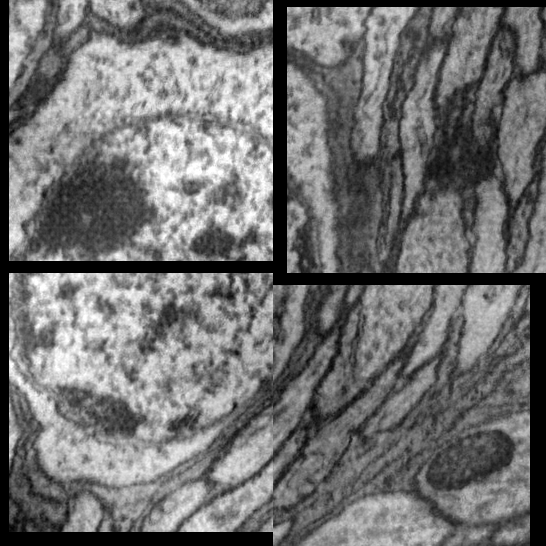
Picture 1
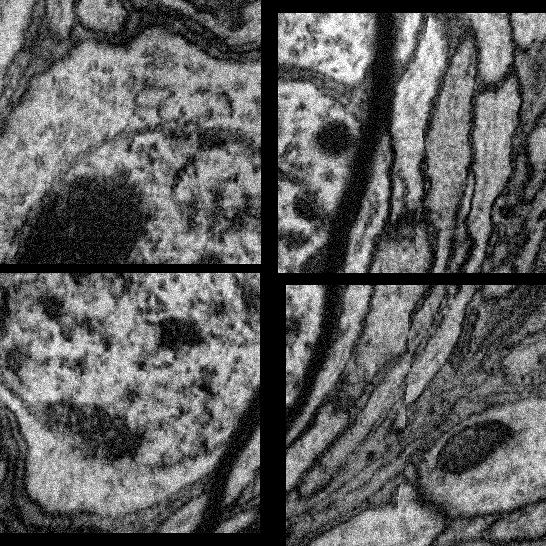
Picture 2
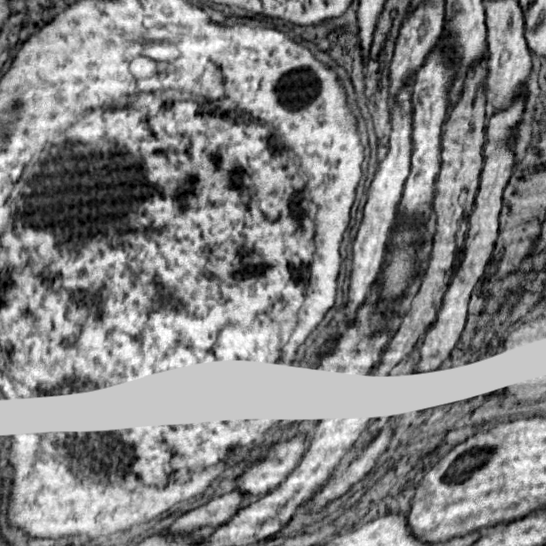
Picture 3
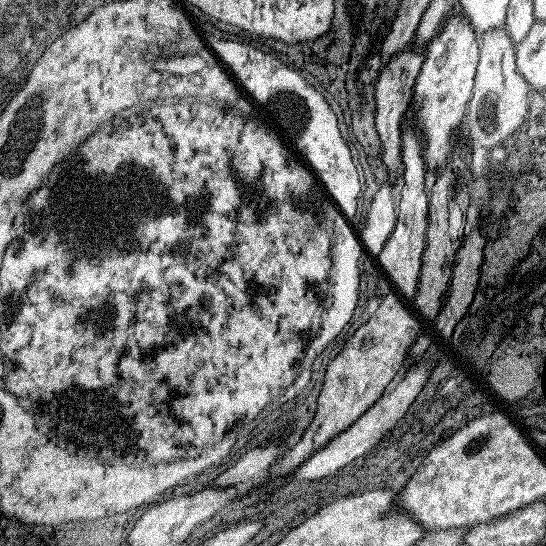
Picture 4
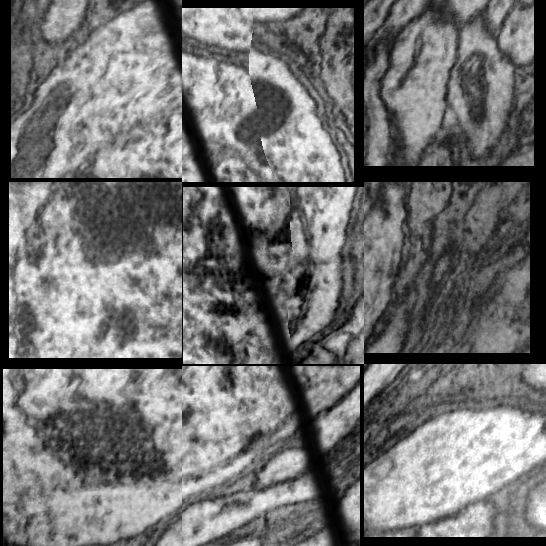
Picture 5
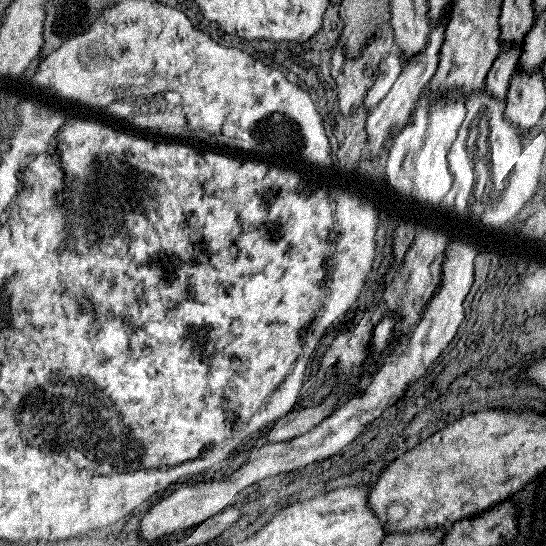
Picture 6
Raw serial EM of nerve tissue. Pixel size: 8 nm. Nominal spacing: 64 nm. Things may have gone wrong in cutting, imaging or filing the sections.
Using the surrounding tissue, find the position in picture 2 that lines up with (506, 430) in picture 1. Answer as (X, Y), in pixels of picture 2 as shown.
(518, 413)

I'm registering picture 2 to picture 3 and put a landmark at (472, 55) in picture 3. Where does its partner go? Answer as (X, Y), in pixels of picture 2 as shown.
(453, 60)

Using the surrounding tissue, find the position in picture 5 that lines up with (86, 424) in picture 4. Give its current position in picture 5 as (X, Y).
(100, 442)

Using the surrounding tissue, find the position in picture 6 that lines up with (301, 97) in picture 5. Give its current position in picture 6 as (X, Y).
(319, 133)

